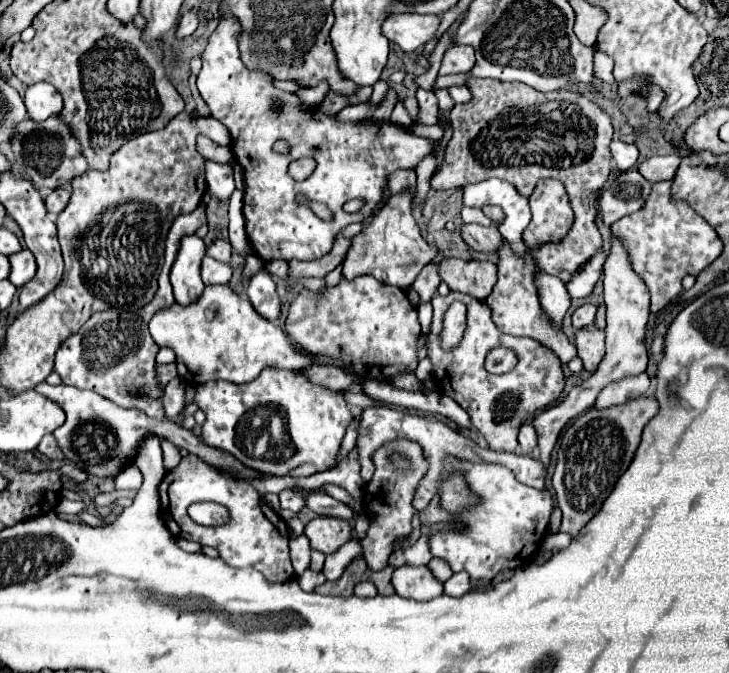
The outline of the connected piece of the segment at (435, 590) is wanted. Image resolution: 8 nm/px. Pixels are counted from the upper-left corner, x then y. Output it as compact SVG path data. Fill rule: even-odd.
M399 567L393 573L393 587L399 595L415 601L431 601L443 595L443 583L439 583L427 567Z

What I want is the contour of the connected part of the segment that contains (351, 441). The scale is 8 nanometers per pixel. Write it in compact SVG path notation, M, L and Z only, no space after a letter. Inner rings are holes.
M355 419L352 420L351 423L348 425L345 436L341 443L339 454L336 459L337 465L339 465L341 461L343 461L343 458L347 456L356 445L356 441L358 437L357 425L358 423L357 420Z

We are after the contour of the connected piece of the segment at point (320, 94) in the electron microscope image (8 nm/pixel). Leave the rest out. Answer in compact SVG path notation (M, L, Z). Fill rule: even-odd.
M326 81L319 83L314 88L300 88L296 95L300 98L303 104L308 106L319 106L327 94L329 85Z

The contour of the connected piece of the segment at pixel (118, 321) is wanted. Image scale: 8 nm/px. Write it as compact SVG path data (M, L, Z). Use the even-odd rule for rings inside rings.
M201 203L195 211L187 215L179 215L167 235L165 243L165 265L159 275L159 289L145 307L137 311L127 311L127 313L117 313L117 311L99 311L89 317L89 321L73 333L57 351L55 357L55 371L59 373L63 385L71 385L77 389L89 389L99 393L101 397L107 397L115 405L121 407L135 407L145 411L147 417L163 419L163 385L159 383L157 377L157 363L155 355L159 347L149 335L147 323L153 317L155 309L161 309L163 305L175 303L173 299L173 289L169 283L169 271L175 261L179 241L183 235L193 235L199 227L207 225L207 213L205 205ZM119 349L119 353L115 353Z

